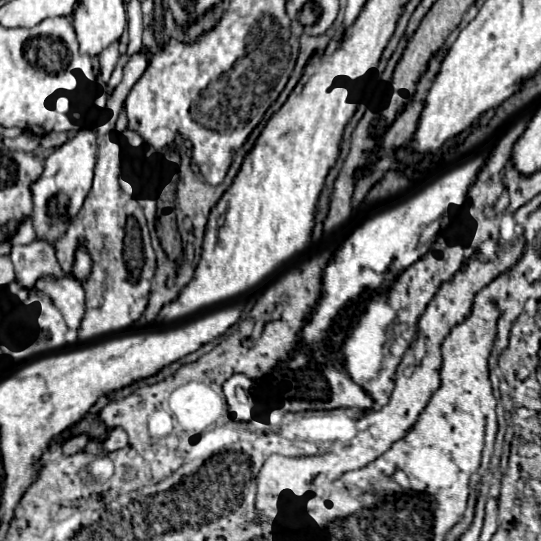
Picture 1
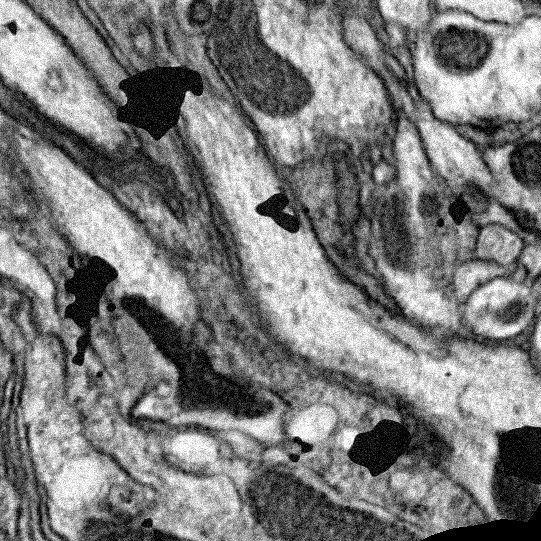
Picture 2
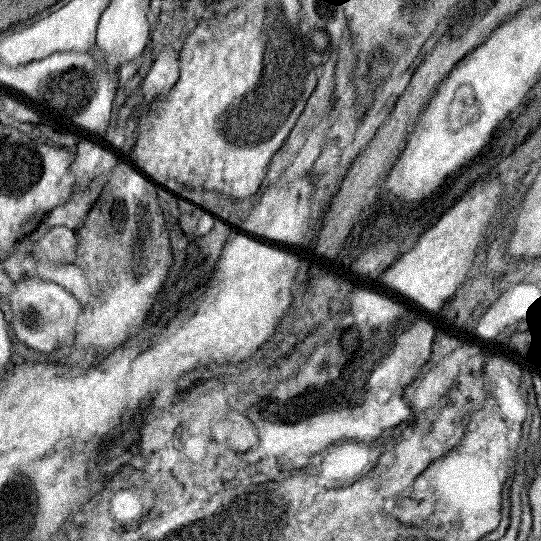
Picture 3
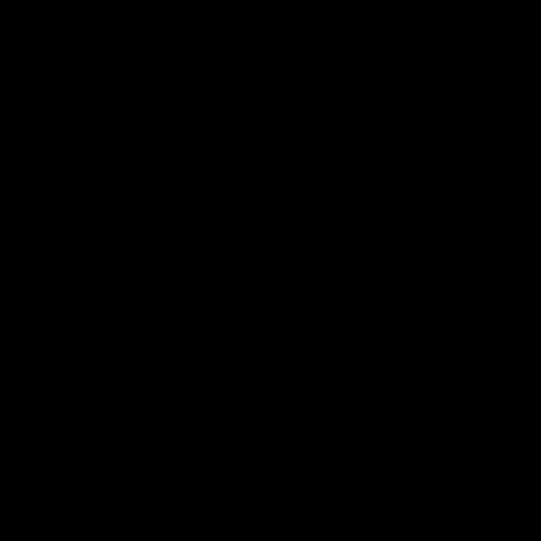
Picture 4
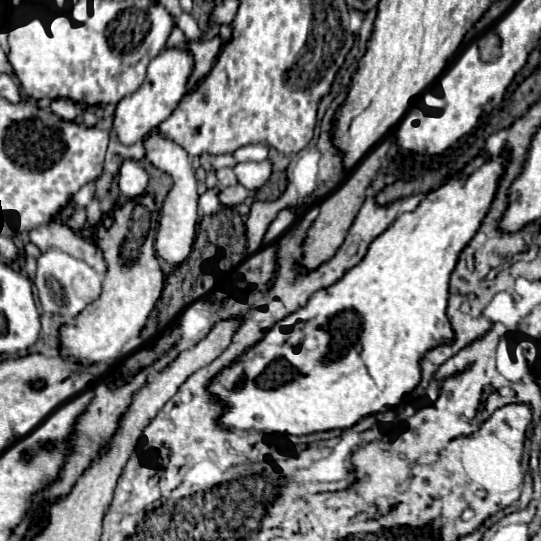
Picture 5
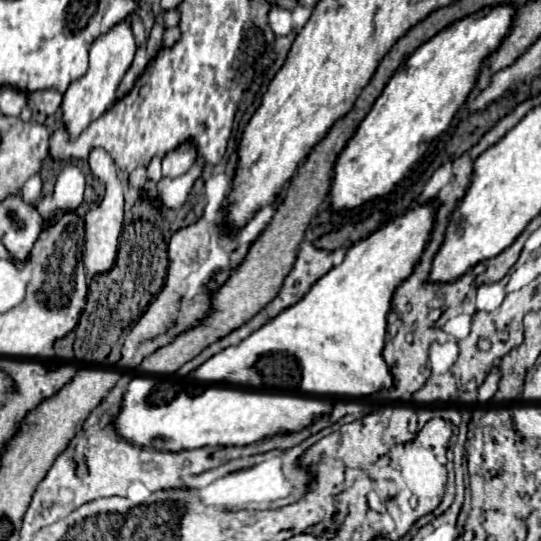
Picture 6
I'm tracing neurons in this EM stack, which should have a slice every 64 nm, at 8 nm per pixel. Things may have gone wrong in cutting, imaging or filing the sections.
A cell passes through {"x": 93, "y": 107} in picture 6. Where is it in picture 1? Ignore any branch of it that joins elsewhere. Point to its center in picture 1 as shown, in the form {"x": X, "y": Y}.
{"x": 67, "y": 175}

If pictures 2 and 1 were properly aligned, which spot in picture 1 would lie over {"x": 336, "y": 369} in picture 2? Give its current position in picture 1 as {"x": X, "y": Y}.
{"x": 171, "y": 352}

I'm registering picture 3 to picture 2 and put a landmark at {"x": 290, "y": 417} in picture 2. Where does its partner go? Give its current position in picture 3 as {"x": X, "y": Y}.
{"x": 256, "y": 425}

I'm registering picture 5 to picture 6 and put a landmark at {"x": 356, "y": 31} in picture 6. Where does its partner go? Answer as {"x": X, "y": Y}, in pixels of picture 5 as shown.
{"x": 428, "y": 19}

